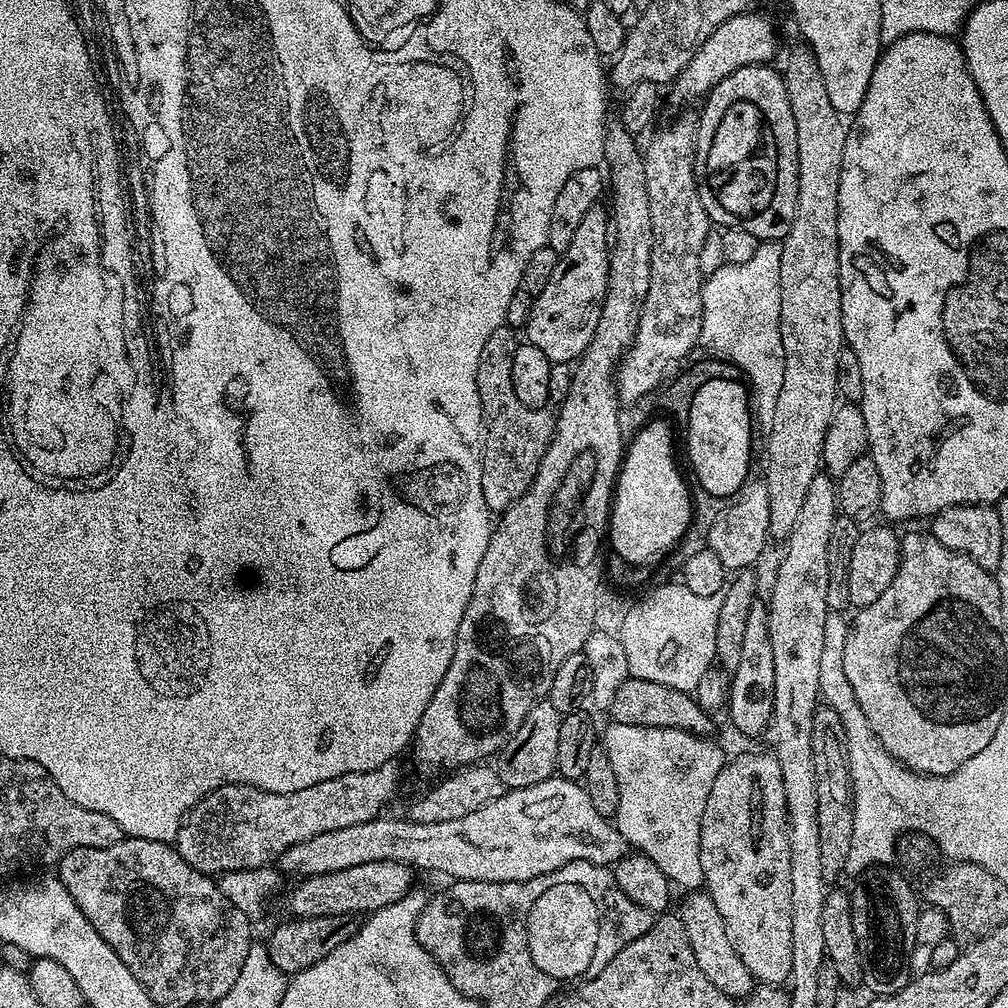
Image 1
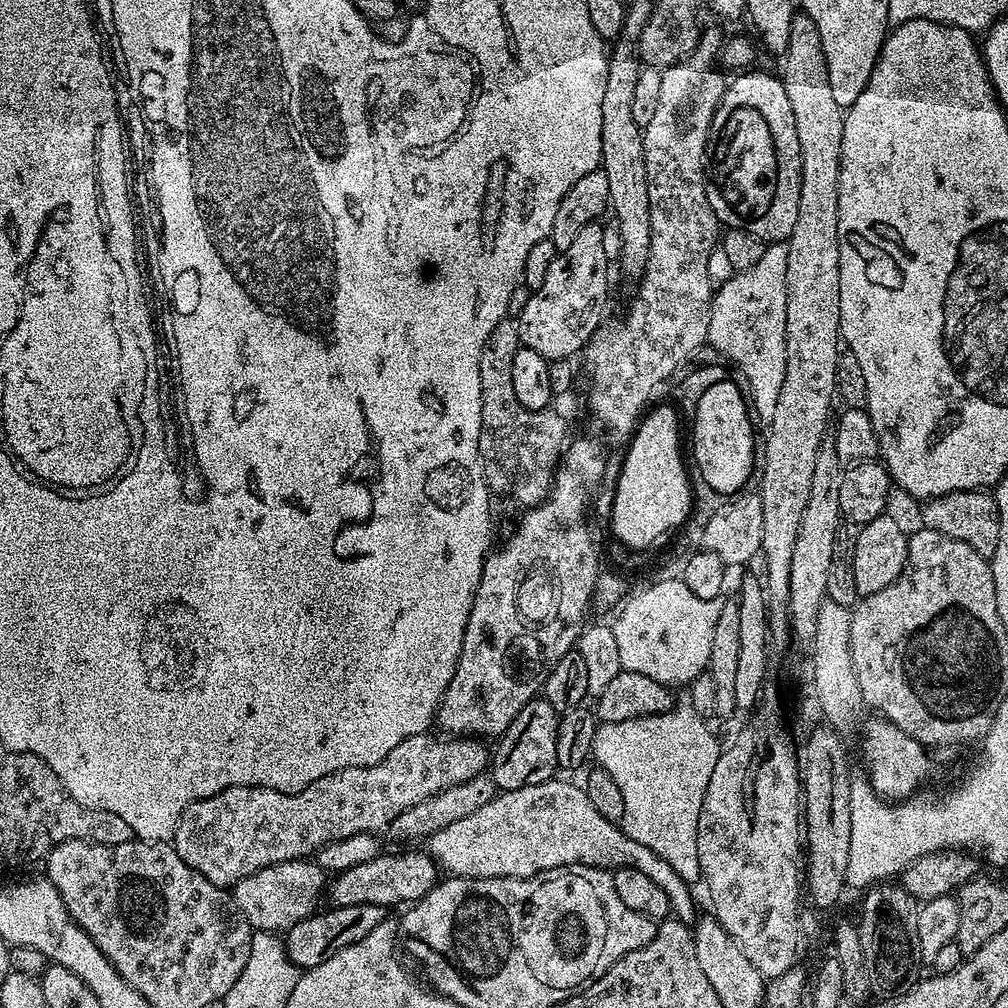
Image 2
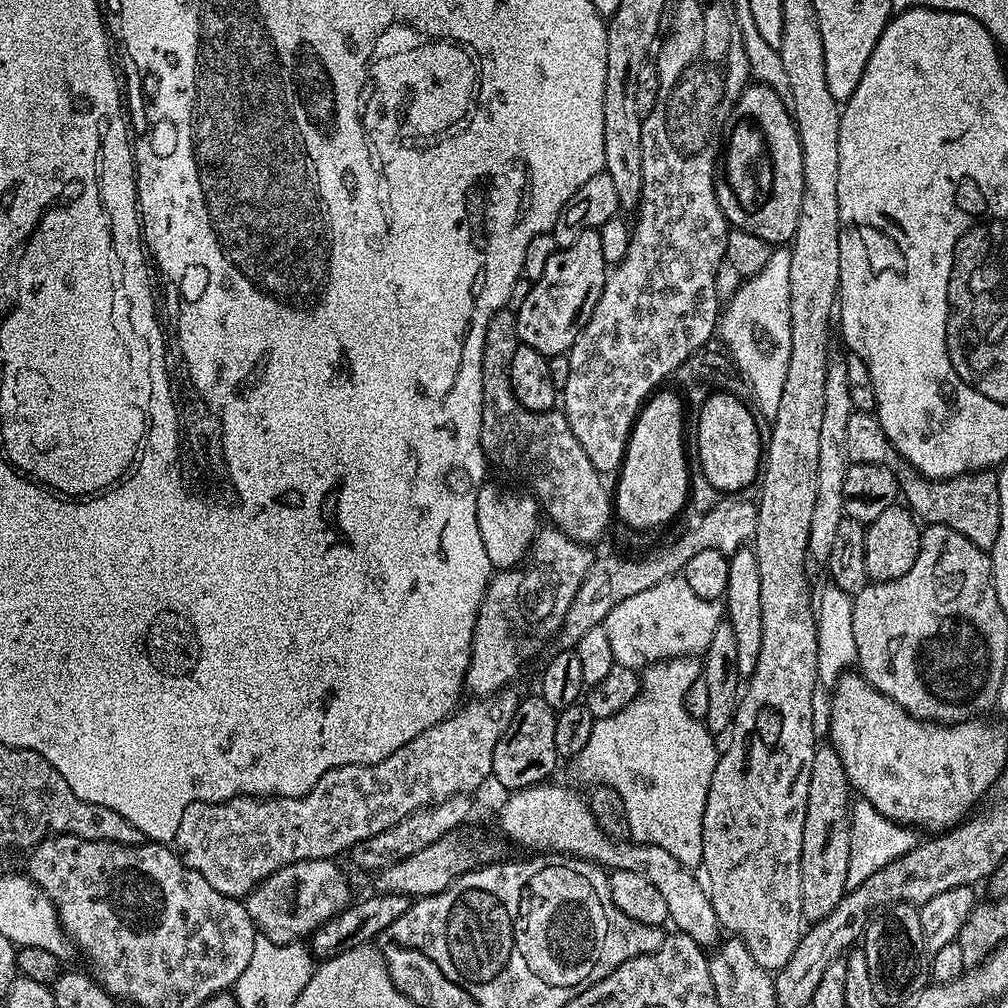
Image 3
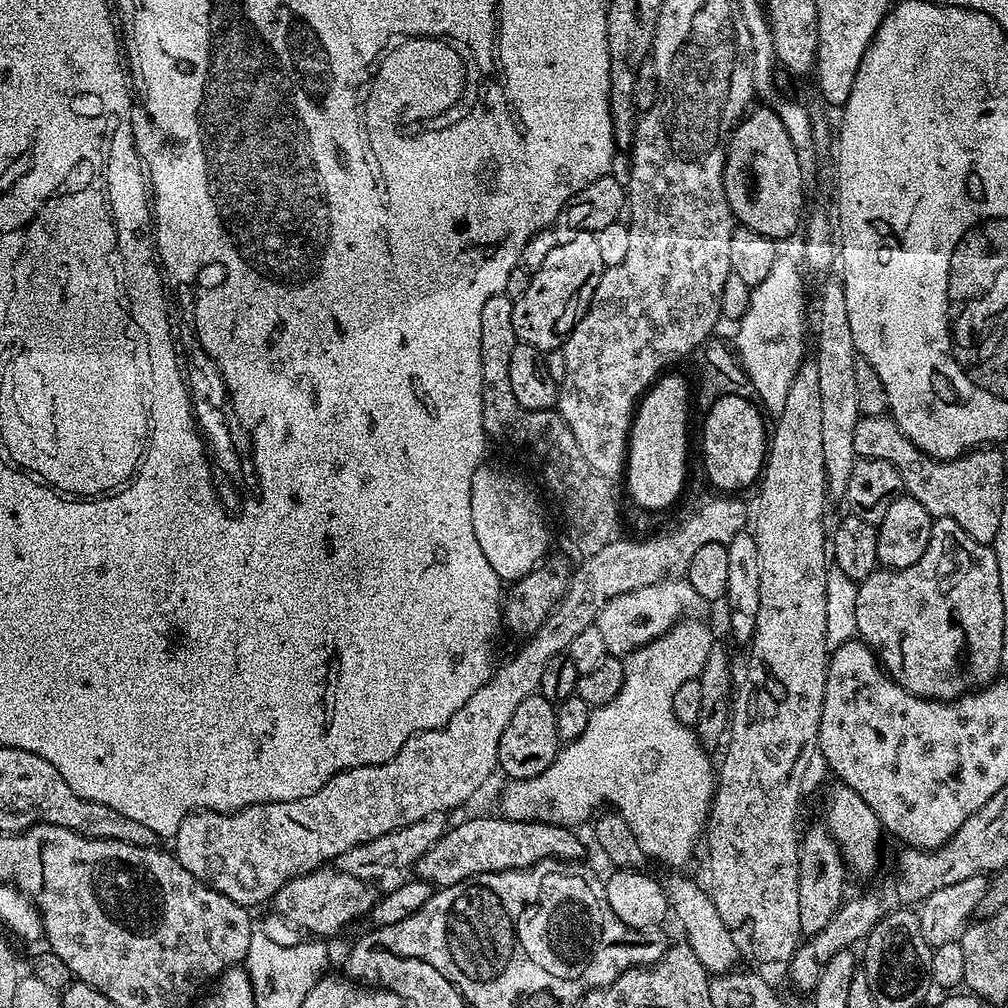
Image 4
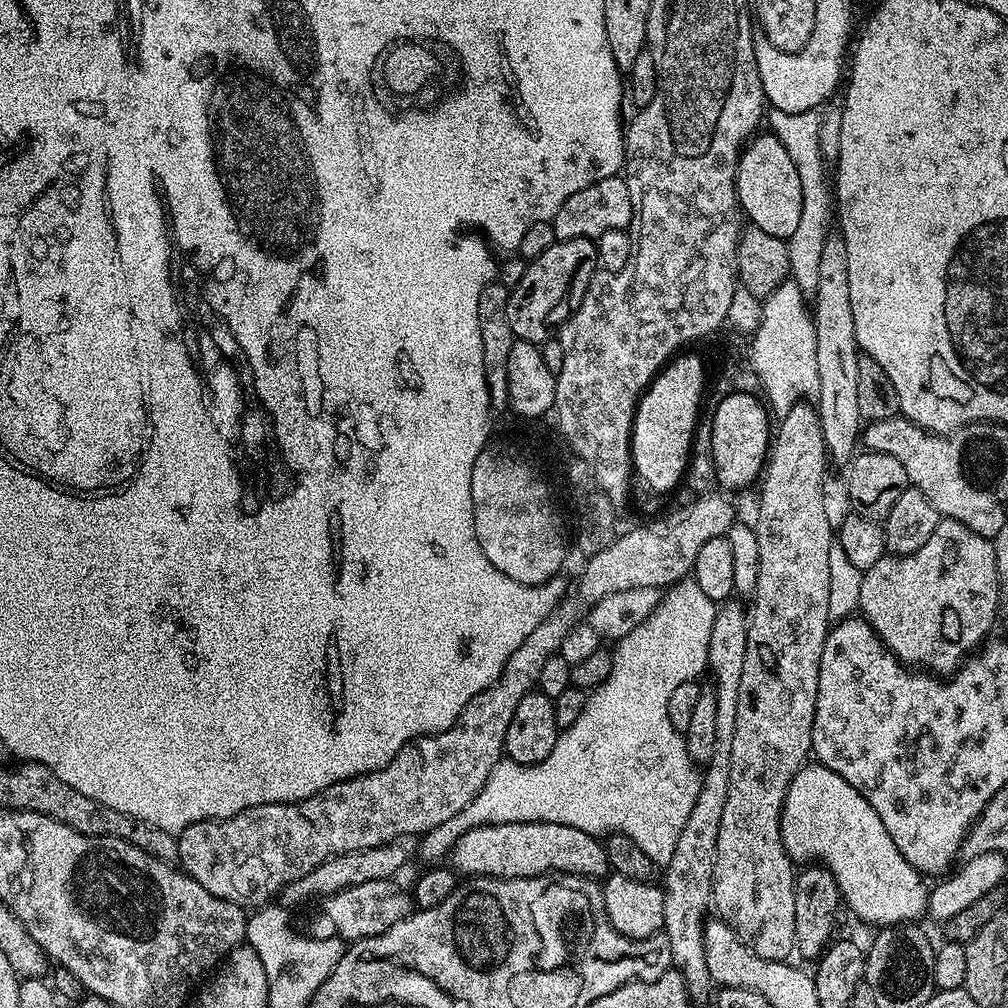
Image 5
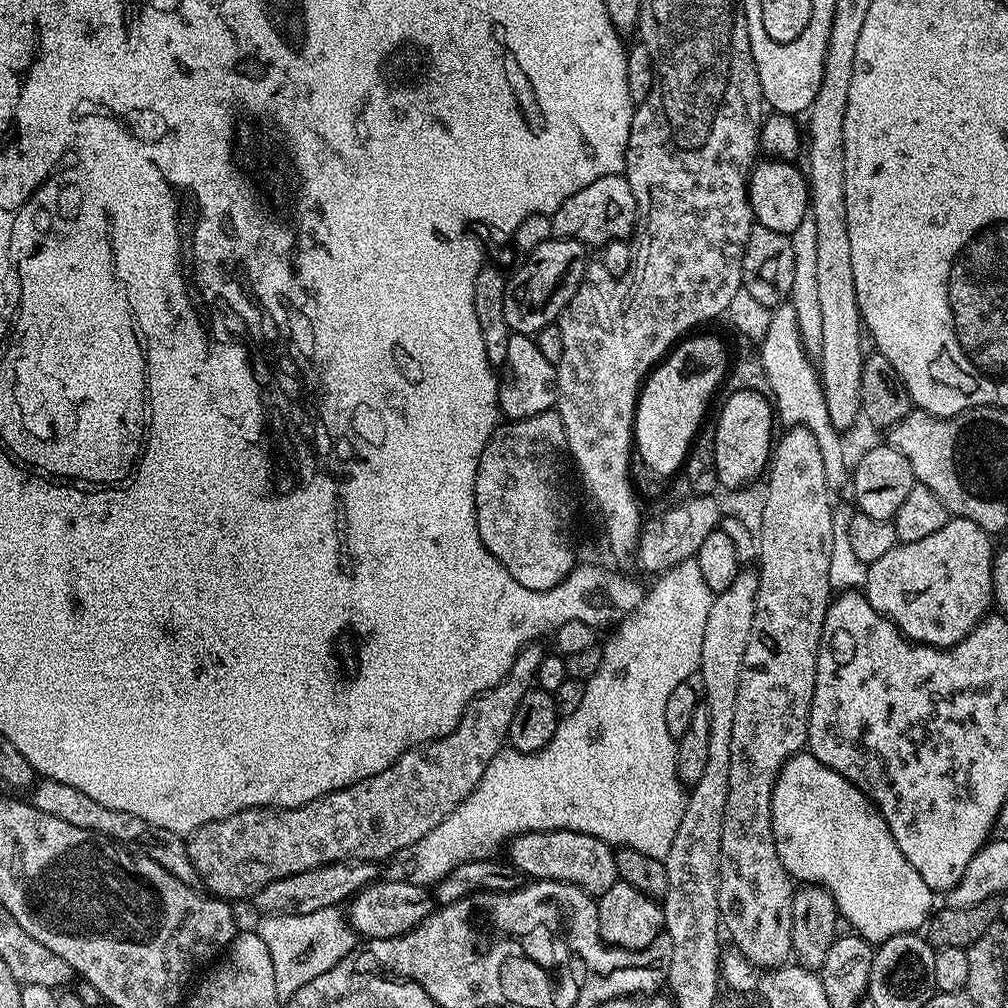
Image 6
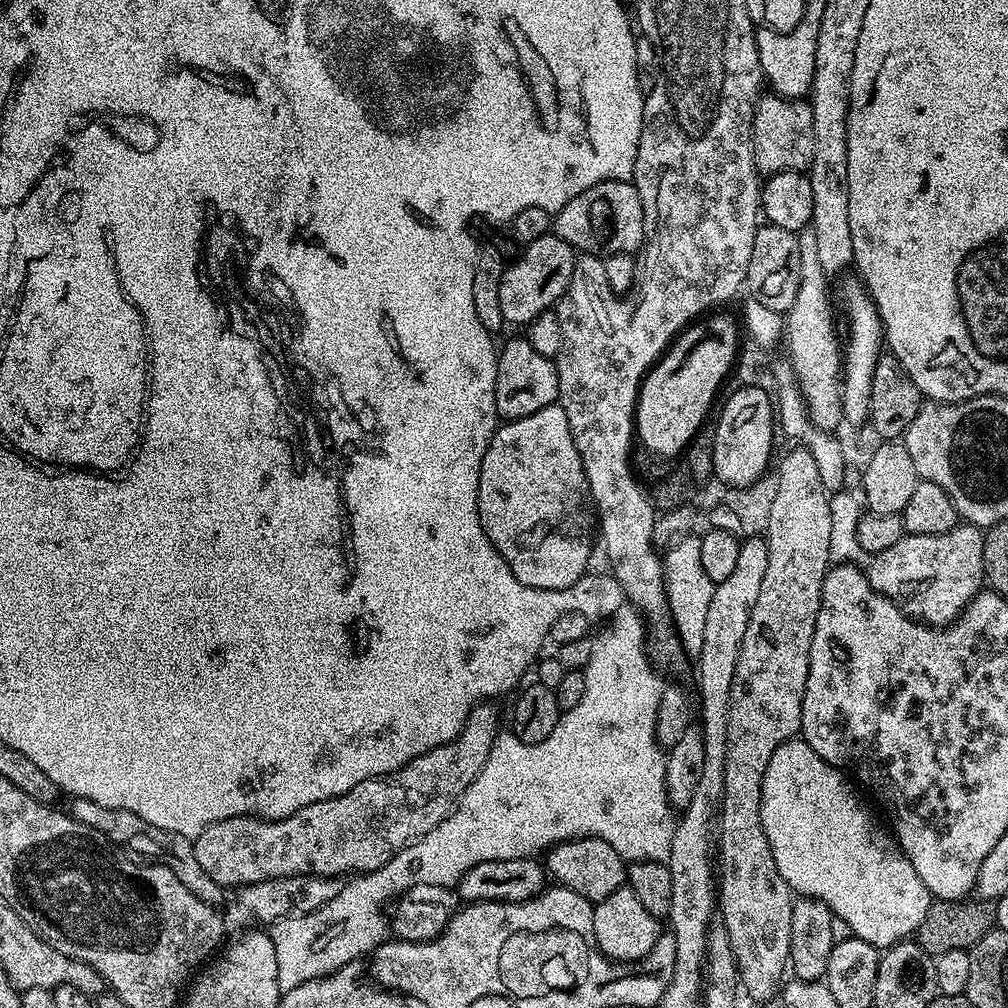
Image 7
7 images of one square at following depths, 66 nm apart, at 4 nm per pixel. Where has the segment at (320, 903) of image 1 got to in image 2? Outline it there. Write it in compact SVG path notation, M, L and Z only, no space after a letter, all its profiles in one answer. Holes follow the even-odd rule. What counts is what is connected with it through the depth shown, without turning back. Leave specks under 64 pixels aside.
M427 851L388 852L370 858L359 866L350 866L350 870L335 873L333 882L327 889L326 896L335 907L362 906L377 904L379 908L391 909L391 904L411 906L421 900L438 883L438 865Z

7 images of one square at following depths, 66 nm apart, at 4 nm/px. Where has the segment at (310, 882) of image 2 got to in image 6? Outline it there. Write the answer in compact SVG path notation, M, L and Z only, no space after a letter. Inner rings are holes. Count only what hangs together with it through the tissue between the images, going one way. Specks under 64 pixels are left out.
M381 878L352 897L346 915L354 932L368 940L381 940L404 936L432 915L433 911L434 900L427 887L408 878Z

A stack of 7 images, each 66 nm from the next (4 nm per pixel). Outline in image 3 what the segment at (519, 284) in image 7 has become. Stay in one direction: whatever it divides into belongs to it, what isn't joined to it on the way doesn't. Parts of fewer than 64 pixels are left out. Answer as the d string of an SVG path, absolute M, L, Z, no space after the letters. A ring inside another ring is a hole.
M588 228L575 233L565 248L561 248L546 262L542 278L531 281L520 308L515 309L518 338L521 344L538 350L543 356L563 356L590 322L598 298L602 298L604 282L610 266L602 258L602 238L599 231Z

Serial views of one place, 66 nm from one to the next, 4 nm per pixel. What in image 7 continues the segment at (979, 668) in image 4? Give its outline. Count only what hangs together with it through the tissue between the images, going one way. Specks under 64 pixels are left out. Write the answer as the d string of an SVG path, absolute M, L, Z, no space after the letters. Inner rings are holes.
M960 522L946 534L918 534L917 536L905 534L901 540L894 542L894 546L875 553L867 561L866 575L870 586L874 586L878 594L890 598L912 619L933 626L951 624L964 611L964 607L985 587L984 532L975 524Z

